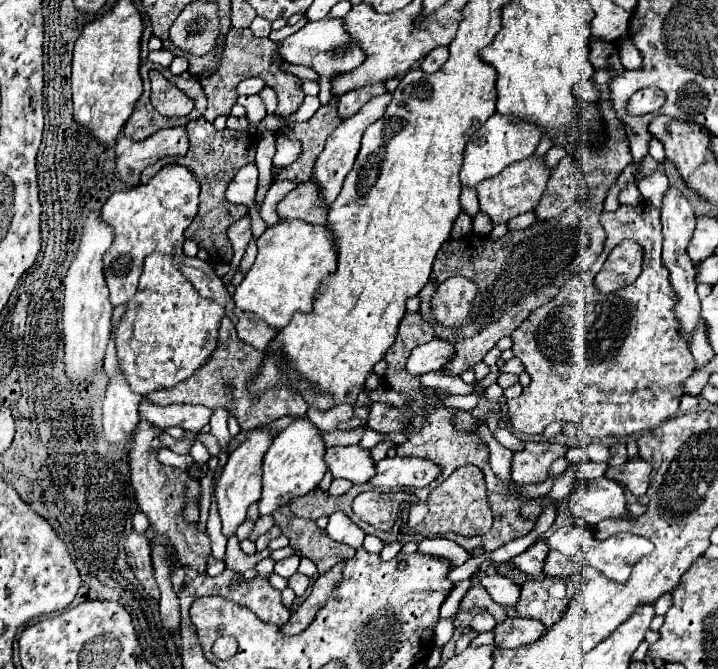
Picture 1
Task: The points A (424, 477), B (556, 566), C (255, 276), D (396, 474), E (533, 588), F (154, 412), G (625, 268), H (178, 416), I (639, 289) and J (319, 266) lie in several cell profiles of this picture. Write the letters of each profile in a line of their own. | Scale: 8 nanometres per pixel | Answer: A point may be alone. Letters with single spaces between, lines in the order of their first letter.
A D
B
C J
E
F H
G
I

